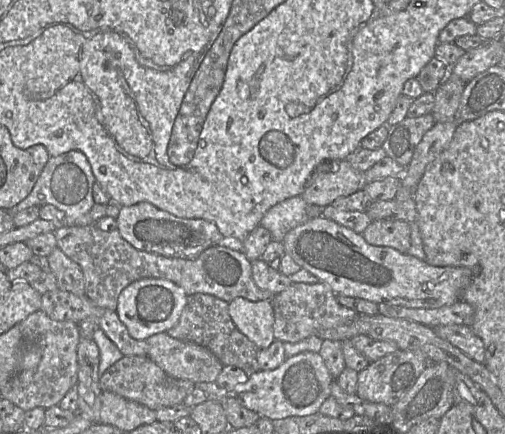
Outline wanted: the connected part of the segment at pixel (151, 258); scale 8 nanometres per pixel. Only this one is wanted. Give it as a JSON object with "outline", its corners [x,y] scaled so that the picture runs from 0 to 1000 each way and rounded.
{"outline":[[[188,518],[113,521],[107,530],[113,569],[152,606],[166,634],[170,682],[192,705],[232,714],[238,675],[259,652],[285,641],[327,643],[364,666],[370,682],[402,675],[448,696],[479,684],[499,696],[539,691],[541,677],[515,666],[499,641],[497,601],[483,583],[426,565],[386,597],[327,592],[277,578],[242,548],[234,528],[202,532]]]}

